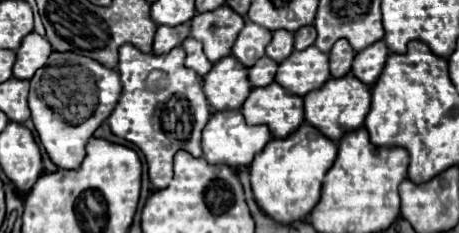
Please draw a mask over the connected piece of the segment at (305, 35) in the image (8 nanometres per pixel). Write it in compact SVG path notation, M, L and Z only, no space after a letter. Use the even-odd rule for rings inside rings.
M307 25L299 31L295 31L295 49L301 51L301 49L311 47L315 43L315 37L317 37L317 31L315 31L313 25Z

